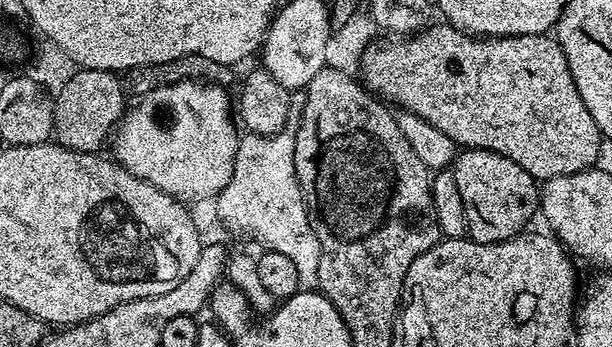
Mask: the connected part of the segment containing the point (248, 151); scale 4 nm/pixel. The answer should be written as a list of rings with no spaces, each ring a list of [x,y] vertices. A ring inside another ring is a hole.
[[[291,116],[277,134],[245,133],[234,156],[230,184],[226,184],[226,188],[222,188],[222,192],[216,195],[214,205],[226,229],[257,238],[264,250],[282,252],[282,256],[293,261],[301,287],[316,290],[320,245],[294,168],[294,144],[299,127],[299,117]]]

